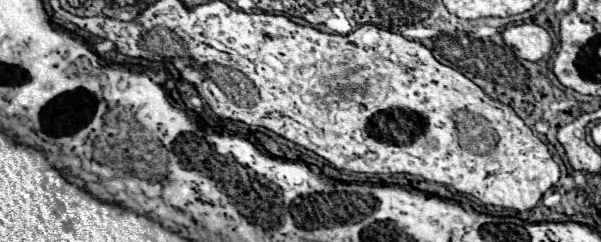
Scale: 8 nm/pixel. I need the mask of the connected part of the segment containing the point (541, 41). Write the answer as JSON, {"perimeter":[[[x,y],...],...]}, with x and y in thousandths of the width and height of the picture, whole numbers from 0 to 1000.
{"perimeter":[[[864,99],[864,107],[847,107],[837,132],[837,165],[850,207],[857,215],[860,240],[894,256],[903,231],[910,231],[920,198],[917,149],[910,124],[903,124],[894,99]]]}

